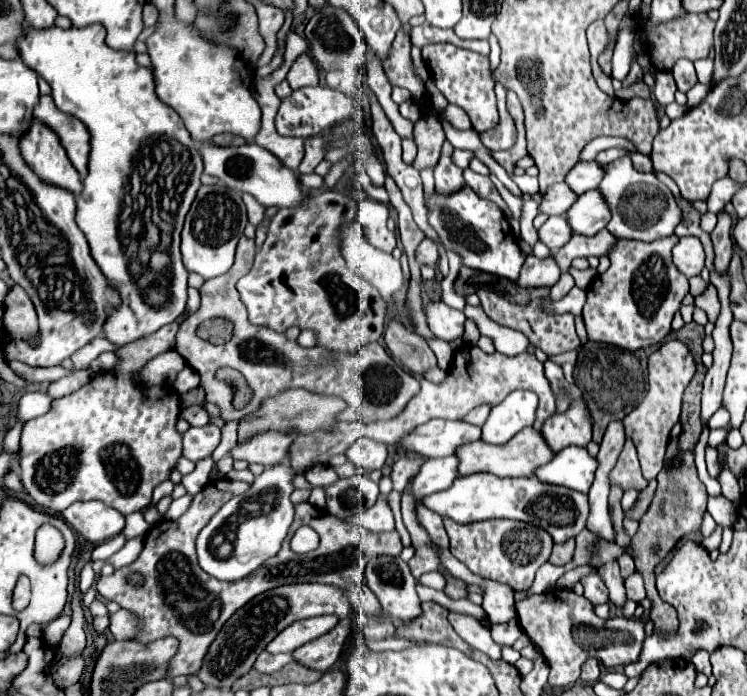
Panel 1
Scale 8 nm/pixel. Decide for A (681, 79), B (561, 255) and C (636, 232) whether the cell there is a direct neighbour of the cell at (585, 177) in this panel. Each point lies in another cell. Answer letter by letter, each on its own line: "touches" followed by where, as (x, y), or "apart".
A: apart
B: apart
C: touches (603, 177)

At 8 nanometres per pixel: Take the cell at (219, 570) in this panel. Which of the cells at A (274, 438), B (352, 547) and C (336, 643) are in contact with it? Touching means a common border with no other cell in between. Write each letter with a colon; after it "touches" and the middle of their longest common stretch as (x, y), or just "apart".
A: touches (277, 464)
B: touches (205, 525)
C: apart

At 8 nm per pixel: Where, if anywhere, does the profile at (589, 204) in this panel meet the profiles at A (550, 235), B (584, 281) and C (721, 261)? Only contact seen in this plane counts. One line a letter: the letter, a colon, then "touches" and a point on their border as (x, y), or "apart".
A: touches (568, 223)
B: apart
C: apart

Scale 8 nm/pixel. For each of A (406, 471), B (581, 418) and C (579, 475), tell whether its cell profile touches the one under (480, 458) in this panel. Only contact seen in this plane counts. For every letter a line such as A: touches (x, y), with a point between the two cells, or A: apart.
A: apart
B: touches (547, 442)
C: touches (544, 463)

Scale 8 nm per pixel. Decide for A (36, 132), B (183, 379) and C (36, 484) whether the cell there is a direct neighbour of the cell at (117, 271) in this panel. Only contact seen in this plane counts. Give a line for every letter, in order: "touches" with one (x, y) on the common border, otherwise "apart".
A: touches (82, 189)
B: apart
C: touches (151, 333)

